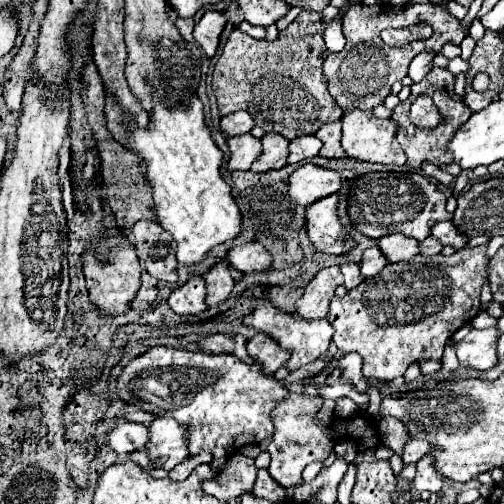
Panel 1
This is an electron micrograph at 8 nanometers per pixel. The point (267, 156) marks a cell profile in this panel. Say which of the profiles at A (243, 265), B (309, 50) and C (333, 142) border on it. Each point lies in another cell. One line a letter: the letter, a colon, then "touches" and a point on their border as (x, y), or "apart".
A: apart
B: touches (278, 134)
C: apart

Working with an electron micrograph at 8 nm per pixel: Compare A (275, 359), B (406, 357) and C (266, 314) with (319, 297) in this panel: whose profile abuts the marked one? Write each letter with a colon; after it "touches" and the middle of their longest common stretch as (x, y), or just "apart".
A: apart
B: touches (328, 305)
C: touches (308, 318)

